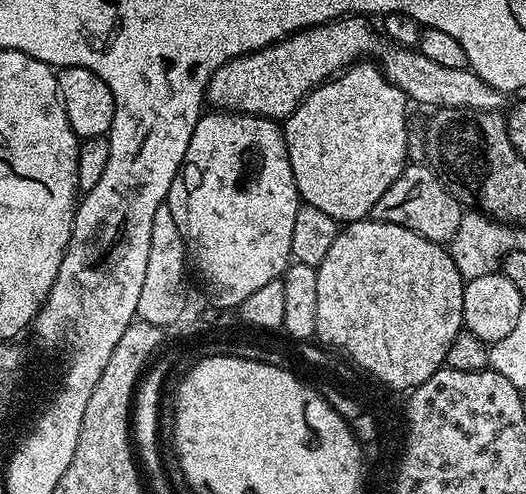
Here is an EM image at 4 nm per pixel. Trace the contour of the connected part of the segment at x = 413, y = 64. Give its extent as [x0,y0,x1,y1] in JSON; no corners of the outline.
[378,47,506,113]

